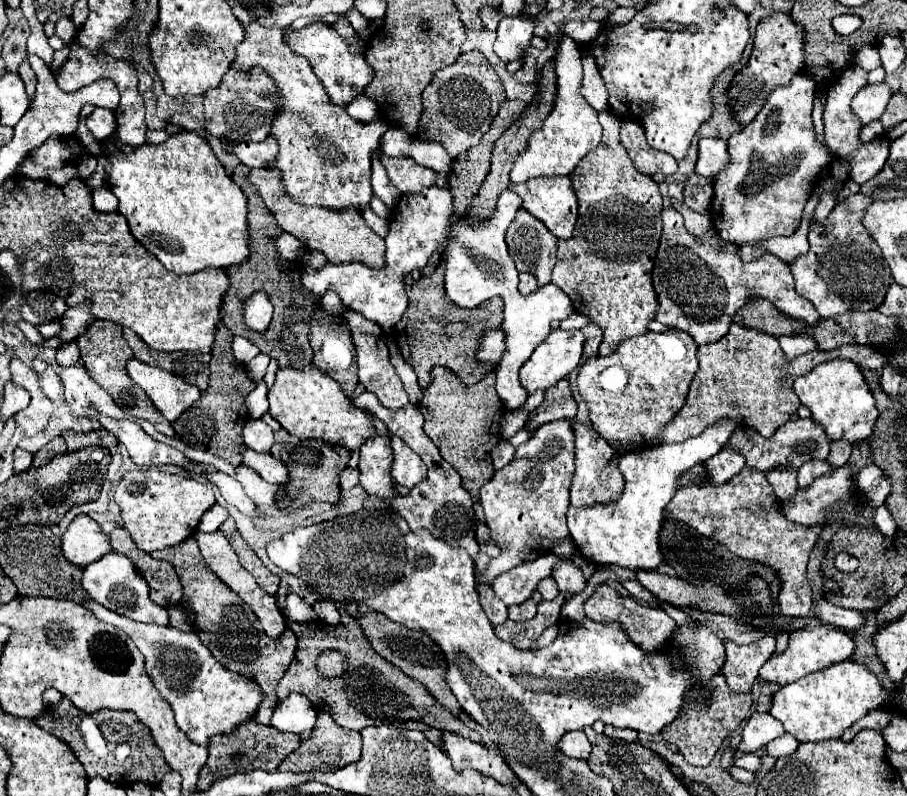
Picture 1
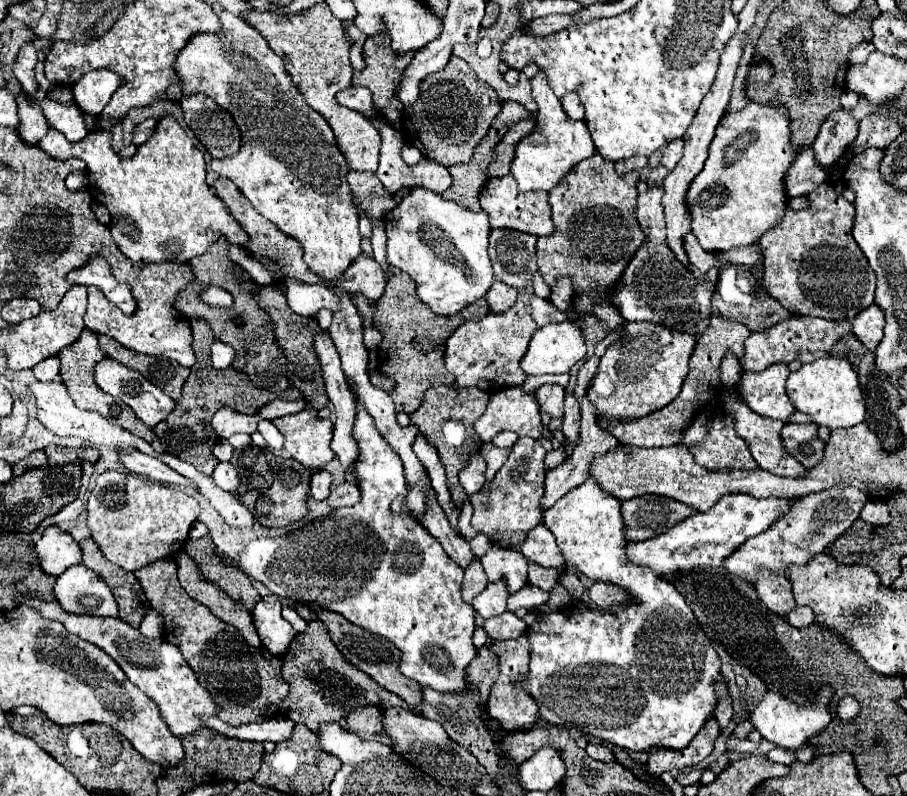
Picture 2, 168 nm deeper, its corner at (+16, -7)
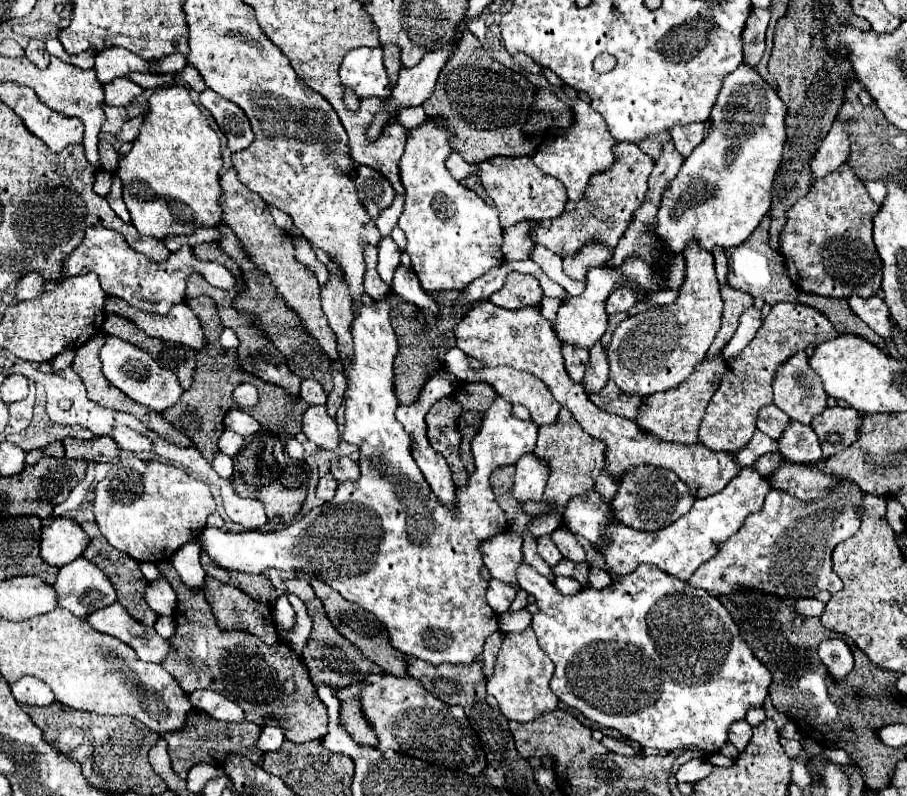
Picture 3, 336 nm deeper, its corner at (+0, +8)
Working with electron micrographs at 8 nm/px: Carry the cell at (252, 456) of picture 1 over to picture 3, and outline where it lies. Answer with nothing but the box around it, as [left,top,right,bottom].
[212,453,234,477]

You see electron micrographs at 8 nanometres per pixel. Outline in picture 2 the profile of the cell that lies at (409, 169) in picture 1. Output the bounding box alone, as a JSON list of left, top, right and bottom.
[346,172,396,218]

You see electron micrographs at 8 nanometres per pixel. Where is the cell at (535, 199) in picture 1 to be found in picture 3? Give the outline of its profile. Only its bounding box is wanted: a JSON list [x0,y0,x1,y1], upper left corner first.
[446,151,568,227]

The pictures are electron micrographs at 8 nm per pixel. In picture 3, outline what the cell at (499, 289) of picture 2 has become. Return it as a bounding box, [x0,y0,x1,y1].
[490,273,542,309]

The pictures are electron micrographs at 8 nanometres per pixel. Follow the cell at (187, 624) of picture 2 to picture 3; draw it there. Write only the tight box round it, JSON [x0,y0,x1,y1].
[156,561,328,743]

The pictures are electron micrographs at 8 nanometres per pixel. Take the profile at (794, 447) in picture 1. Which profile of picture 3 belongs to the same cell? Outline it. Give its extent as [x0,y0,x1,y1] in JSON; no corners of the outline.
[810,407,860,457]

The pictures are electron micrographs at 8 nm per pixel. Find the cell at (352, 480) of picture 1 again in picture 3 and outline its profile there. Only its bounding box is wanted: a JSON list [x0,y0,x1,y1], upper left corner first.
[316,473,338,501]

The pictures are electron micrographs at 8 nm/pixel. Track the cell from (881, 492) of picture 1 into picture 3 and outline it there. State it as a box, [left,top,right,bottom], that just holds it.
[688,479,864,597]

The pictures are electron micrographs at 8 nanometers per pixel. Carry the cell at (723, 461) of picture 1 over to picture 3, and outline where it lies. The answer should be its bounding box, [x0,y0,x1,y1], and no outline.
[700,303,838,451]

